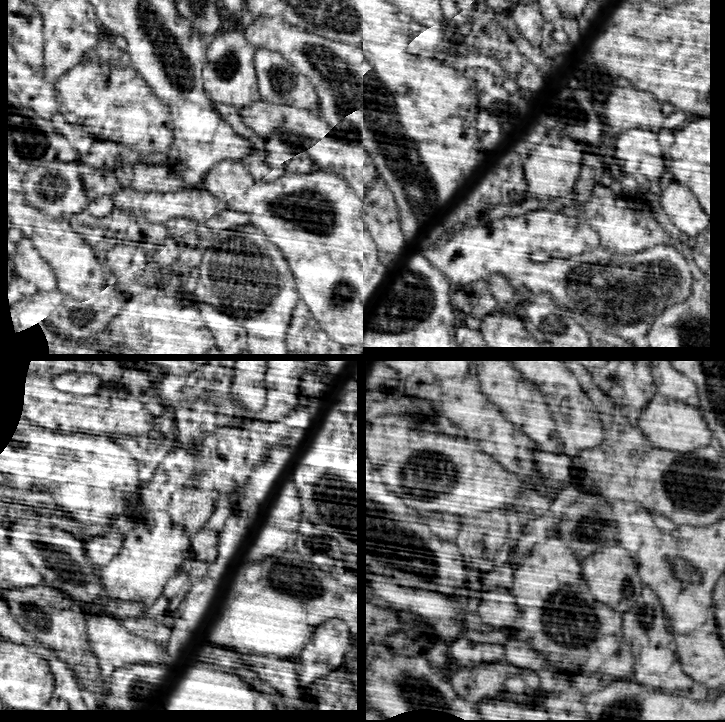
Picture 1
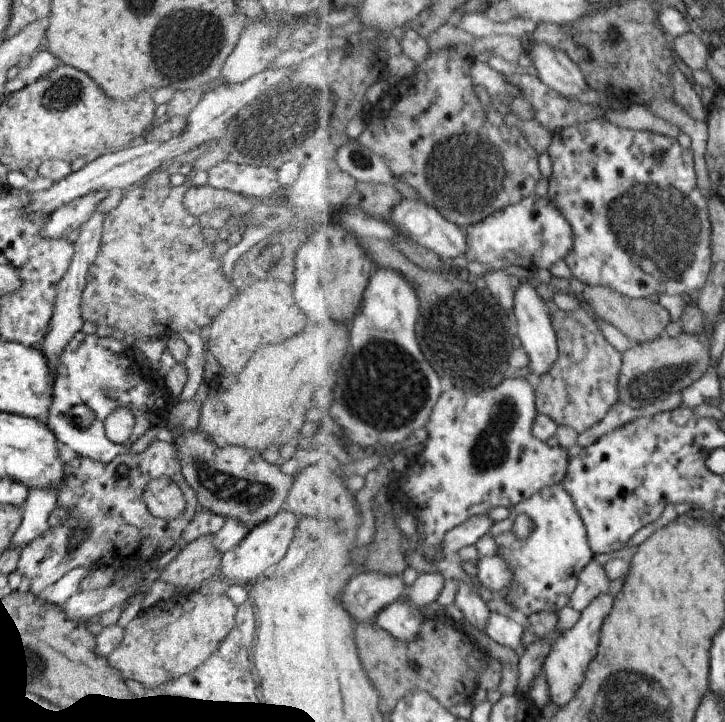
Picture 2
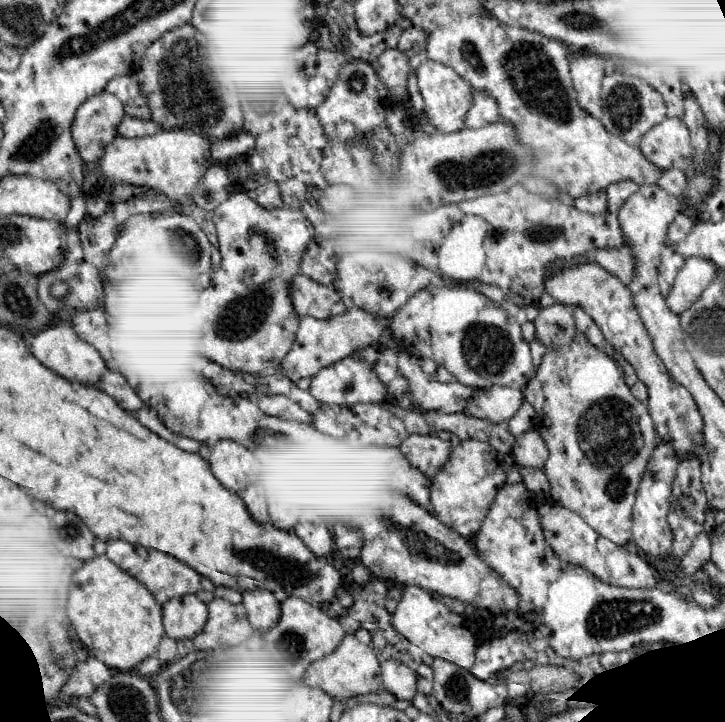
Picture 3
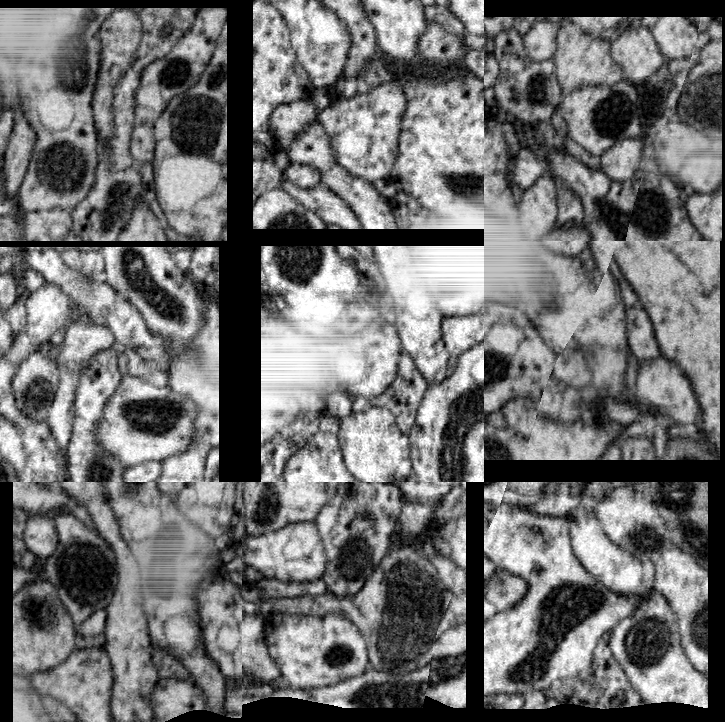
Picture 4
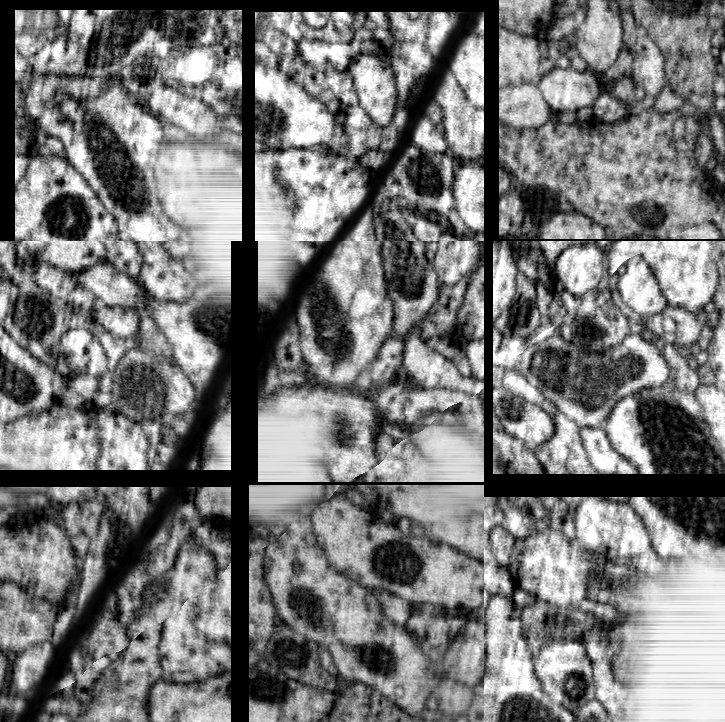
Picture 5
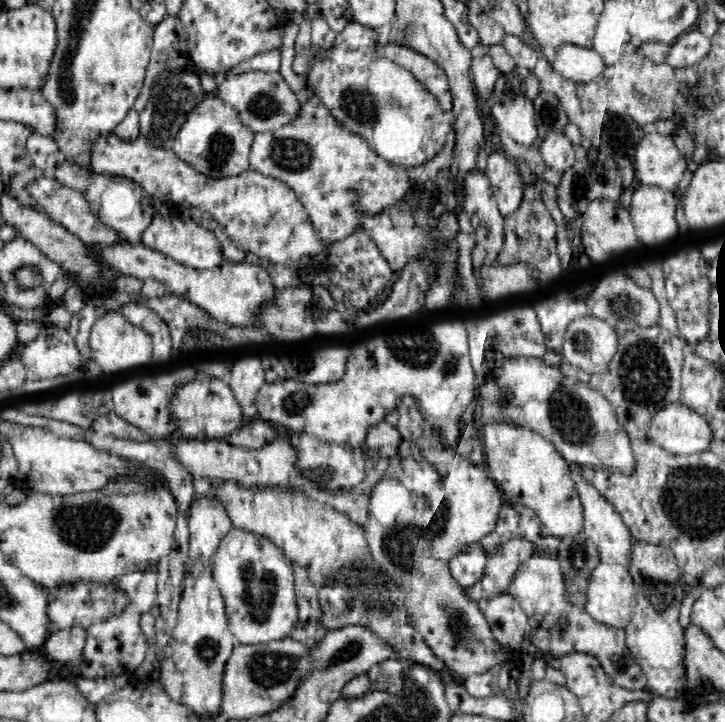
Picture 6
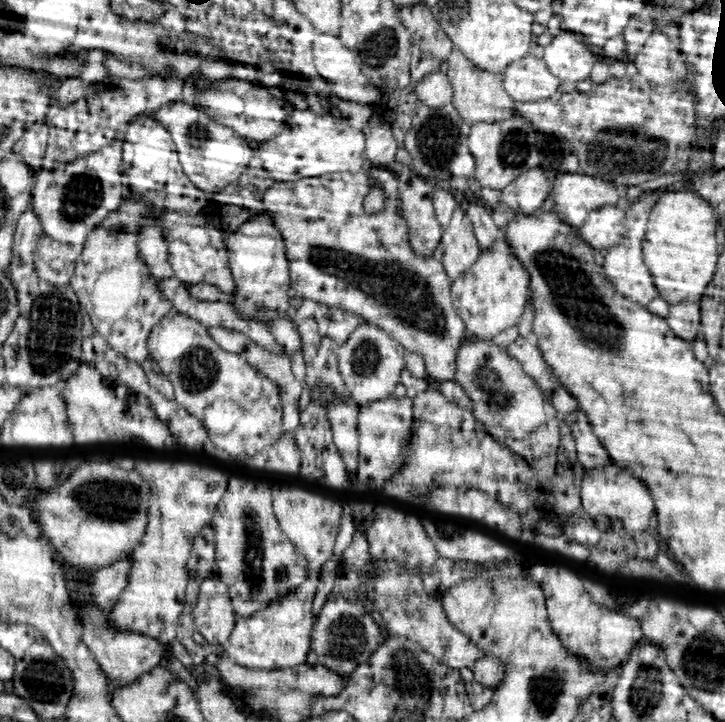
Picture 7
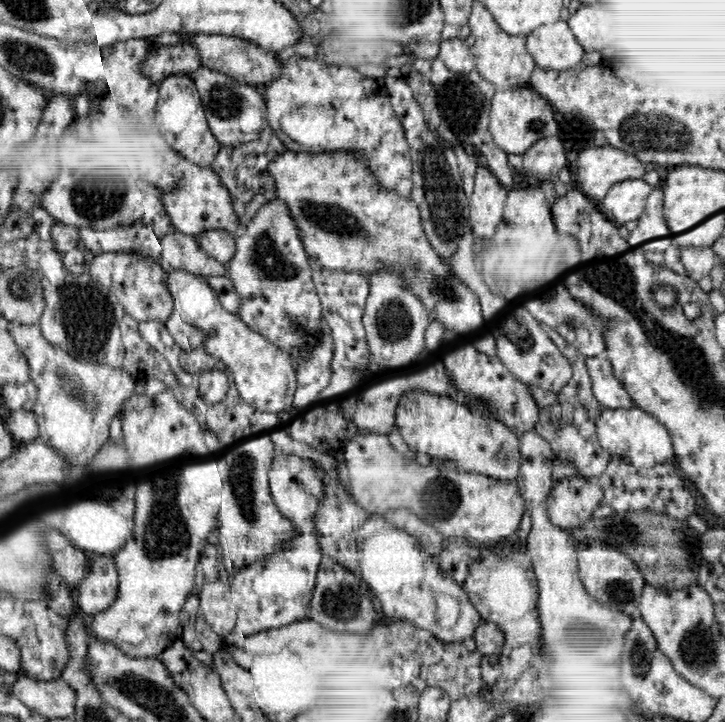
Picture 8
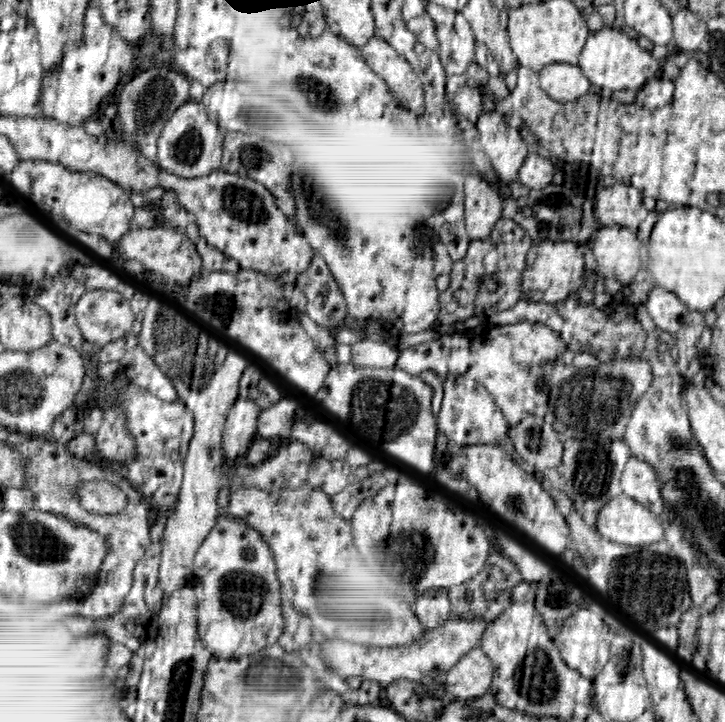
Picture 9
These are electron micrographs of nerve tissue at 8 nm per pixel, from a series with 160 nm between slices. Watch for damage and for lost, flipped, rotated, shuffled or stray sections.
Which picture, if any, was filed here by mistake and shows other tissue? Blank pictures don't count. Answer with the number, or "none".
2

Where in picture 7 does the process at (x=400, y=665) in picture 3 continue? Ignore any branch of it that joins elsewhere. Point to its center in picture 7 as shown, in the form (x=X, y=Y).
(x=436, y=91)

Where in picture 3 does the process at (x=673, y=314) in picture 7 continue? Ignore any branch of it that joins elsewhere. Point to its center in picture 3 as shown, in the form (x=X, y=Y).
(x=73, y=539)

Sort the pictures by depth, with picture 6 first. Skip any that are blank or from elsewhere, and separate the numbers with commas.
6, 9, 1, 5, 8, 7, 4, 3

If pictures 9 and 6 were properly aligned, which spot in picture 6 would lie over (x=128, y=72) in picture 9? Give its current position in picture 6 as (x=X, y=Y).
(x=147, y=63)

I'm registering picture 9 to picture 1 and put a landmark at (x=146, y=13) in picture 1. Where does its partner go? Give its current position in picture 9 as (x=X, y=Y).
(x=99, y=91)

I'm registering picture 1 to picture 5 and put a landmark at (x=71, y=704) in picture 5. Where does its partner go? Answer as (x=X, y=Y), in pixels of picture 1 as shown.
(x=171, y=627)

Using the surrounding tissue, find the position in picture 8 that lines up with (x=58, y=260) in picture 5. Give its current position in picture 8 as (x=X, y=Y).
(x=113, y=256)

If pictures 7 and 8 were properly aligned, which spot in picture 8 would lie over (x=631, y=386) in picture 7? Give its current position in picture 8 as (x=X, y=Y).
(x=639, y=335)

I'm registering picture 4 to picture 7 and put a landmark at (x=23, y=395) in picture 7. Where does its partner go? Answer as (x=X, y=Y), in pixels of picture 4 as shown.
(x=79, y=255)

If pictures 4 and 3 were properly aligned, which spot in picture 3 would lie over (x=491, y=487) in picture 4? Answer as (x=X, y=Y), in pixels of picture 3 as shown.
(x=169, y=230)

